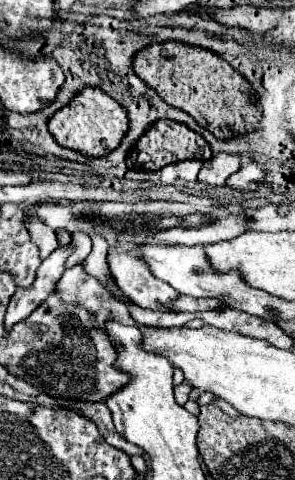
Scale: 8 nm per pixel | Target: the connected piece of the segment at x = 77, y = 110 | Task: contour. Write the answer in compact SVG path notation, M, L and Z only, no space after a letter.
M88 87L86 91L78 93L70 105L66 105L60 113L56 113L50 123L52 137L72 151L78 151L86 157L104 157L110 151L114 151L122 137L128 131L128 113L124 107L120 107L114 99L110 99L106 93Z

